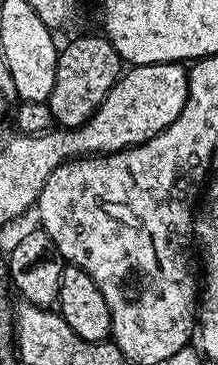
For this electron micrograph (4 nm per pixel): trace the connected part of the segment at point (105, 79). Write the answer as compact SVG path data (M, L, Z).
M104 35L78 37L61 46L56 63L56 83L52 83L52 95L48 102L55 122L67 129L77 129L96 112L100 103L112 91L124 72L121 55Z

